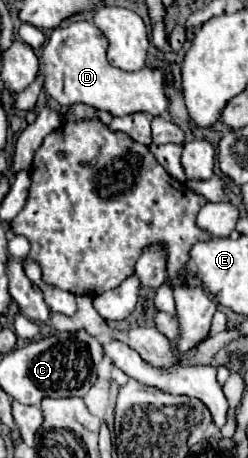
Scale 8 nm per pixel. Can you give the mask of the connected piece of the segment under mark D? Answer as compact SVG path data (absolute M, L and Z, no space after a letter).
M75 20L75 22L63 22L65 26L57 26L47 44L43 44L41 48L41 74L45 76L45 84L43 90L47 92L47 96L51 96L59 106L71 106L71 104L89 104L97 110L107 110L113 116L127 116L133 112L147 112L151 116L163 116L167 114L169 108L169 98L165 96L165 72L163 70L151 70L151 68L141 68L137 72L125 72L119 70L115 66L111 66L107 62L107 38L103 36L103 32L85 20Z

